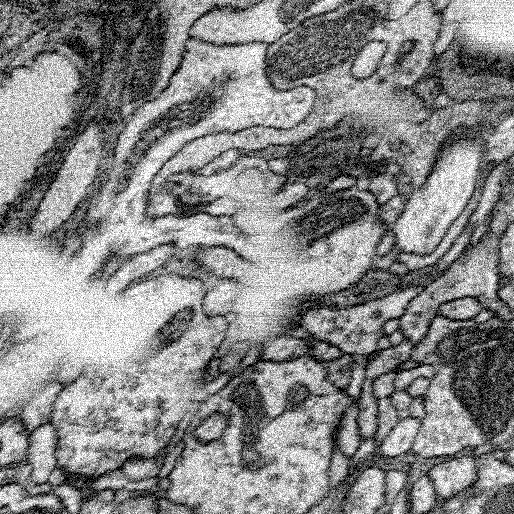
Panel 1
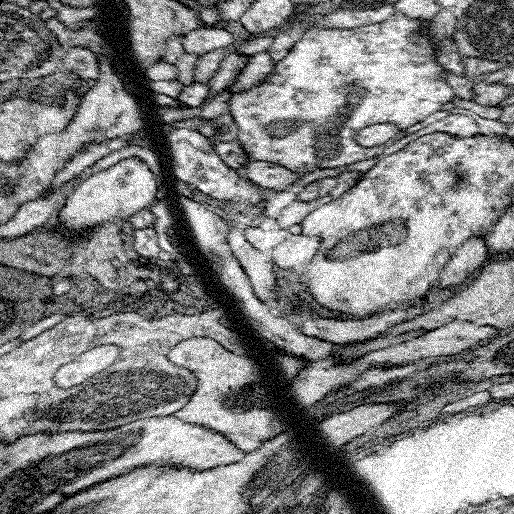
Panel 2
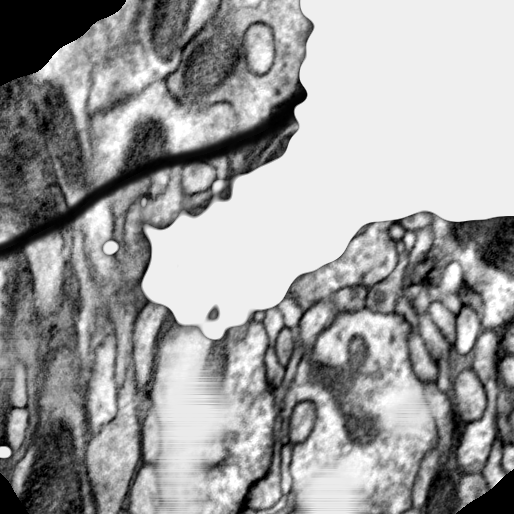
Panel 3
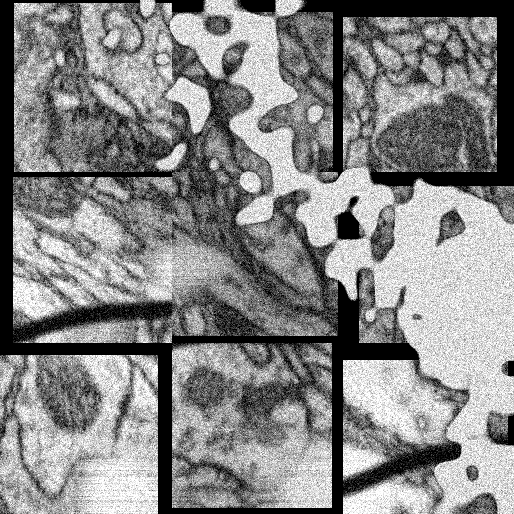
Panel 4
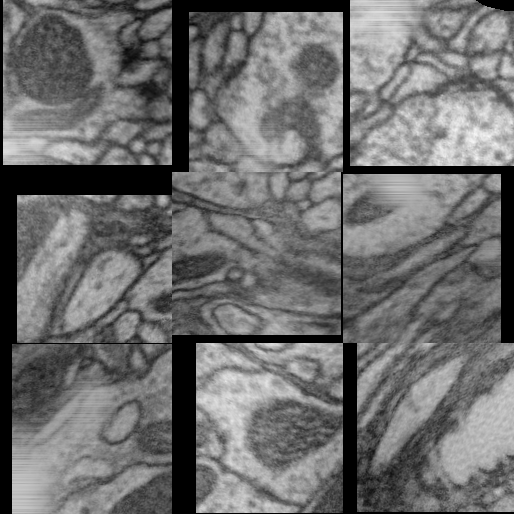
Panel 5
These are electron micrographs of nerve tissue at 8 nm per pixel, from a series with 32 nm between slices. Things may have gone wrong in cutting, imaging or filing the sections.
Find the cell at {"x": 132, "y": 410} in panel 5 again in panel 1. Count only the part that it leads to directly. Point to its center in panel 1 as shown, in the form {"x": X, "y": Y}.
{"x": 369, "y": 57}

